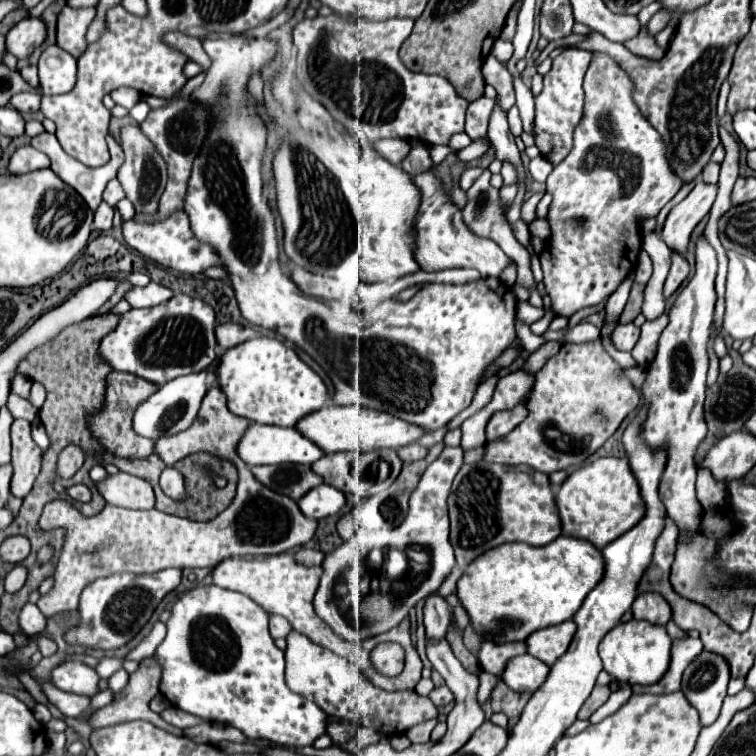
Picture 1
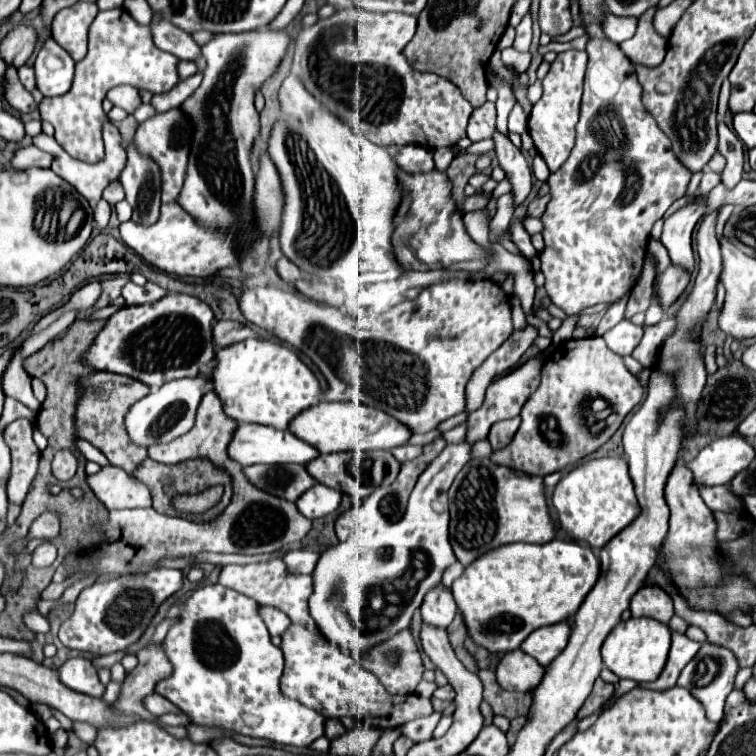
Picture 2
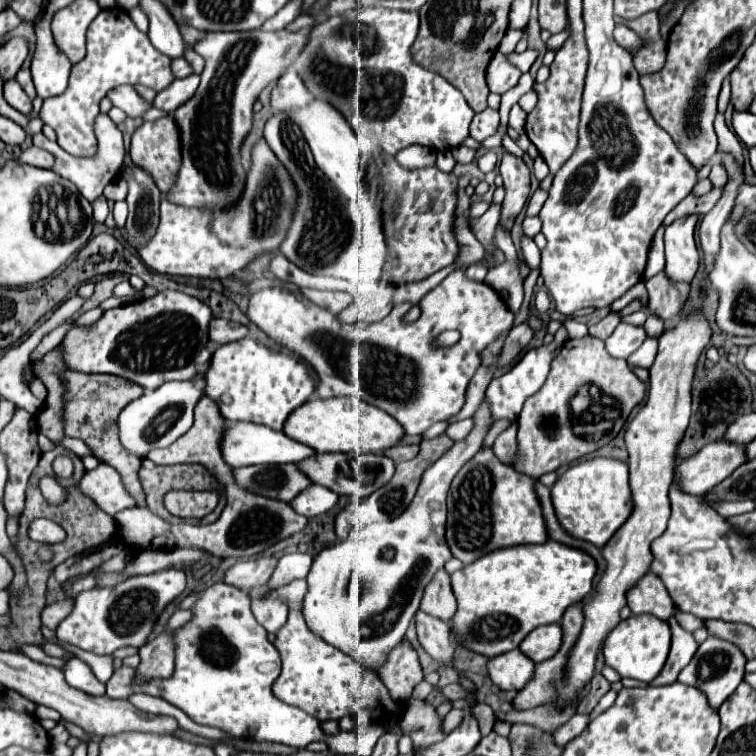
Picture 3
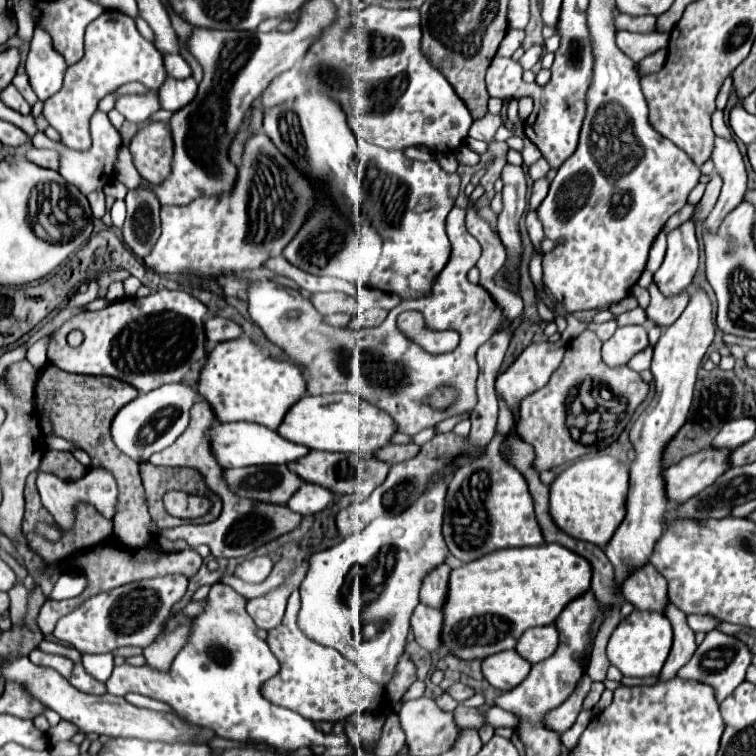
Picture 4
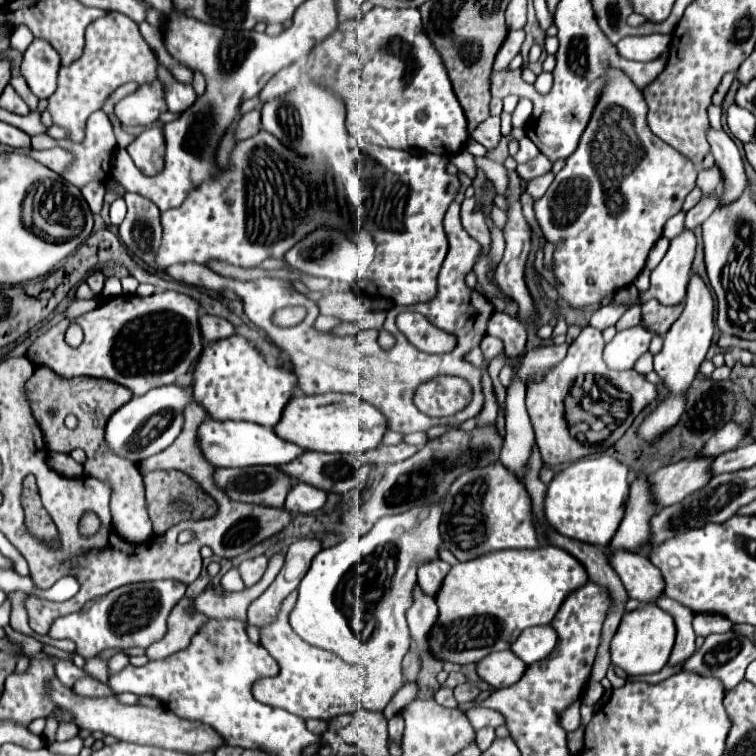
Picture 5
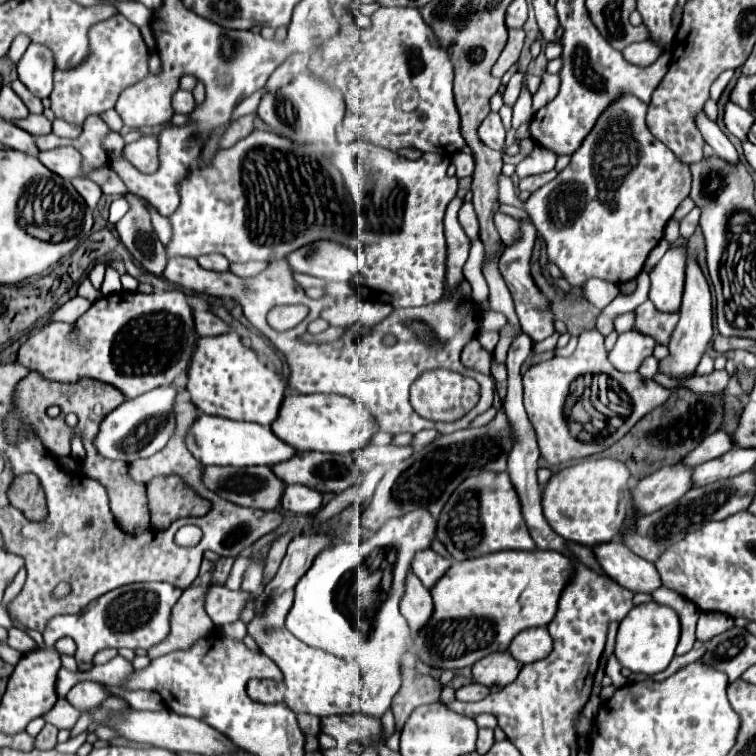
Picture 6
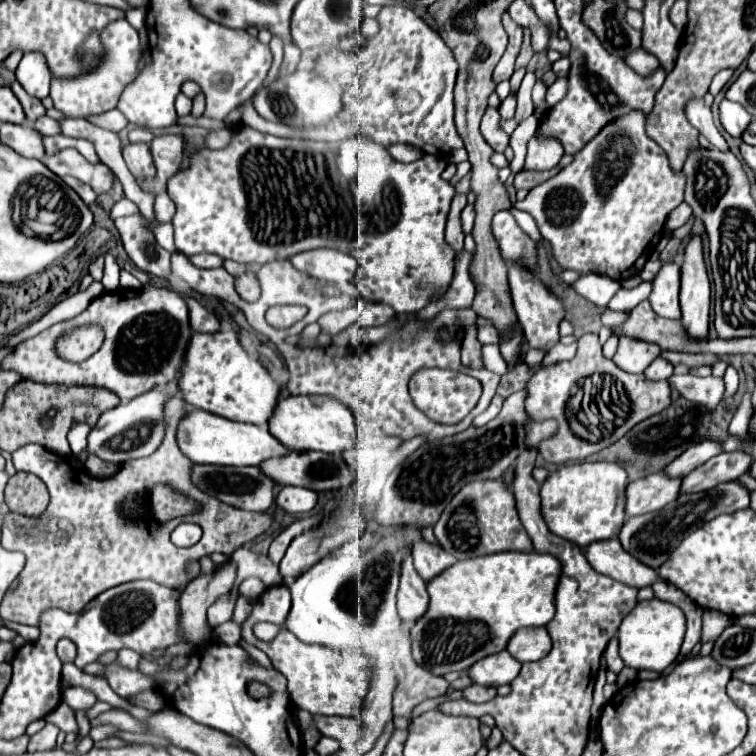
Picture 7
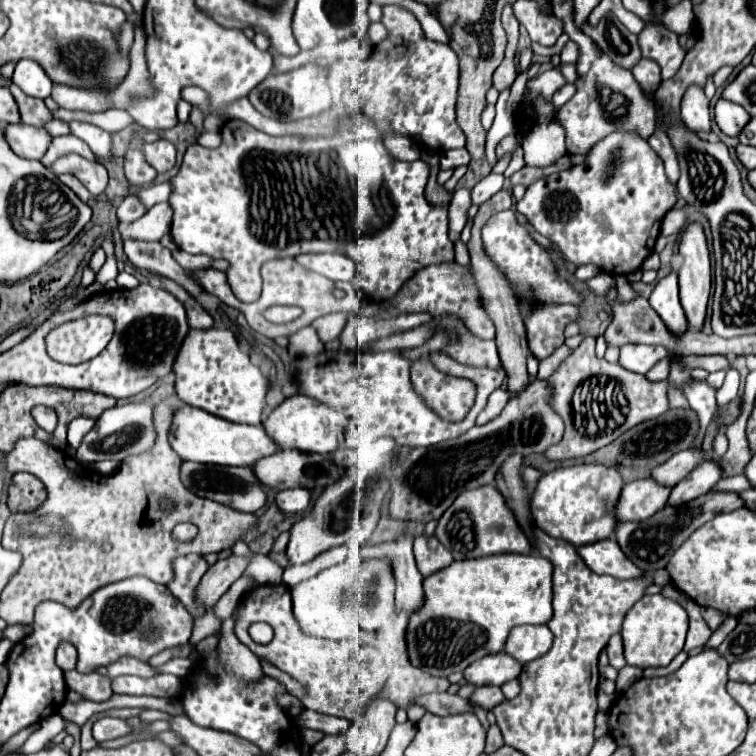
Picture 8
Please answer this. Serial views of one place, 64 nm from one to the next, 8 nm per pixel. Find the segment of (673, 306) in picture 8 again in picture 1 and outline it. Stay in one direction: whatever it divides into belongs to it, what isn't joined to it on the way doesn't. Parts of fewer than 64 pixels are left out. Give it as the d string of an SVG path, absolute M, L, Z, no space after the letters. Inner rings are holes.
M698 180L696 188L688 194L688 198L678 202L670 210L662 226L662 240L668 244L672 252L682 256L686 254L690 234L696 228L696 224L710 212L716 192L718 192L718 186L704 184L702 180Z

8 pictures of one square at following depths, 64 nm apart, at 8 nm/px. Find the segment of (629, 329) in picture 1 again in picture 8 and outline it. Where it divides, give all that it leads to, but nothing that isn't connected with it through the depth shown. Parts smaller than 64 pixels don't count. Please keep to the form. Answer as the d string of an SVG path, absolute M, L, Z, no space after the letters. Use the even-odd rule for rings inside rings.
M628 344L620 348L620 366L638 374L646 374L664 356L666 356L666 348Z

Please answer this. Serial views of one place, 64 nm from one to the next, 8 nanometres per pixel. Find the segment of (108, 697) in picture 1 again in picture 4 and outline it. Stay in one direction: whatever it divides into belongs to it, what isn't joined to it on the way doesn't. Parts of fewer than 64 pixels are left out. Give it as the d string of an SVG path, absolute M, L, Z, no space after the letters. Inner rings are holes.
M218 582L210 588L206 612L194 618L192 632L190 632L186 646L178 652L178 656L174 658L172 666L166 672L150 668L150 666L136 668L130 664L122 664L114 668L112 676L106 682L106 688L114 696L136 692L136 694L166 702L180 718L192 724L212 728L216 736L220 738L244 742L244 744L266 744L278 752L288 754L292 750L298 750L300 746L312 746L312 722L300 716L298 712L292 712L288 708L268 702L260 694L260 686L268 678L276 676L278 668L280 668L278 660L276 656L272 656L268 644L256 636L256 626L252 624L252 618L246 612L246 598L234 592L230 586Z

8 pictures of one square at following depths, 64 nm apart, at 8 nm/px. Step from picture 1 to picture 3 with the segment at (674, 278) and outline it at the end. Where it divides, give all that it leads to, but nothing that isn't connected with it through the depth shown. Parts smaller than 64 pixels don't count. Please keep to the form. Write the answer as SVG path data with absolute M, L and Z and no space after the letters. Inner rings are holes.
M662 272L650 278L646 282L646 288L650 294L650 304L648 304L650 314L662 318L664 322L672 322L682 312L690 294L688 284L668 284Z

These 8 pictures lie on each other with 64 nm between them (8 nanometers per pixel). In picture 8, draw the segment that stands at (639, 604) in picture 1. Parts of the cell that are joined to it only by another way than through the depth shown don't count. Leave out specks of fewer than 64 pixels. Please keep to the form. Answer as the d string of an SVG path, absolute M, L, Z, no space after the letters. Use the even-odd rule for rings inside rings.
M614 538L610 540L600 540L596 544L586 544L580 546L578 556L584 560L584 564L596 572L596 574L610 574L614 578L620 580L628 580L628 578L636 578L642 574L640 568L636 568L620 550L620 546L616 544Z

